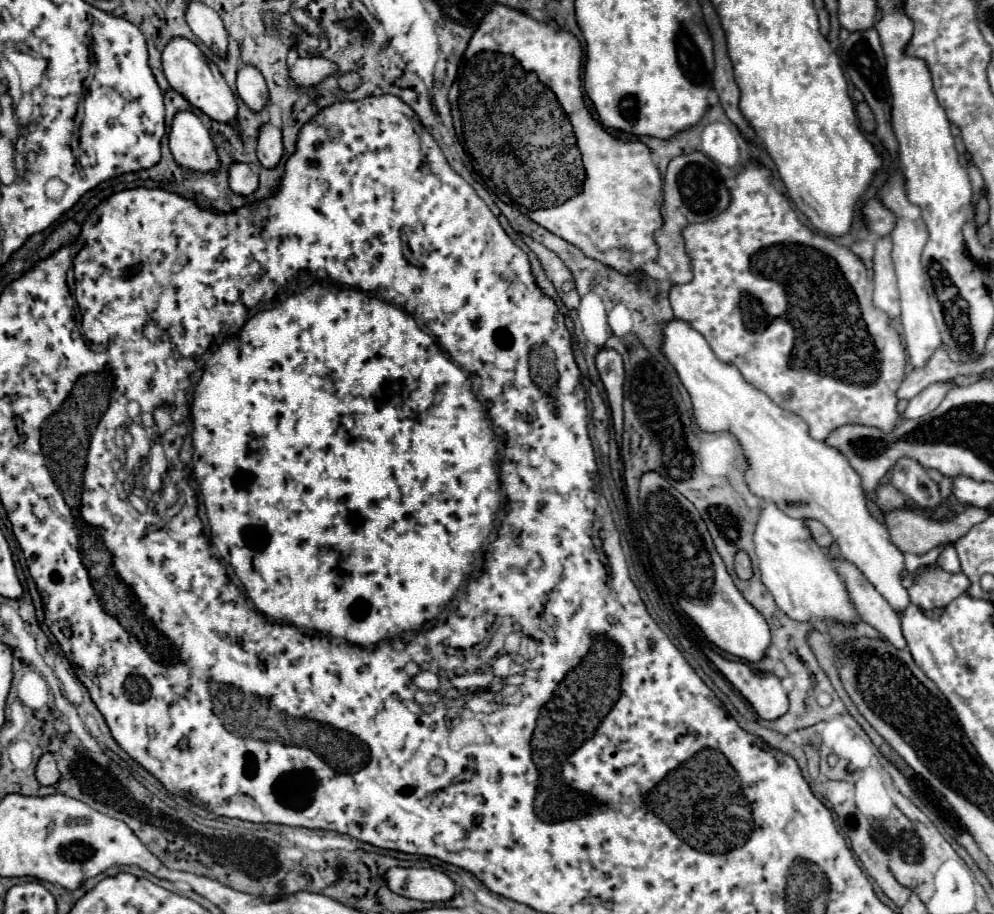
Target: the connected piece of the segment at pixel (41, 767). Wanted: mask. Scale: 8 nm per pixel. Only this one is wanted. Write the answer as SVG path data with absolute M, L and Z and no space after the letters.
M44 753L36 765L36 779L42 785L56 785L60 781L60 771L56 765L56 757L52 753Z

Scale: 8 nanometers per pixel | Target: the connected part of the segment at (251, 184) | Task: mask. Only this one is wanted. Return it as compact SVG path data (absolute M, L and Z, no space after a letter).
M234 161L228 169L228 183L230 183L230 189L234 193L250 195L258 187L258 175L250 169L248 163Z

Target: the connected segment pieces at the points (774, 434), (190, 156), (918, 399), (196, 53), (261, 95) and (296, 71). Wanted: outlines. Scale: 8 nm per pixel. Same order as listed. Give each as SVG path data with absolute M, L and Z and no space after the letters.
M670 321L664 327L664 345L662 345L664 355L668 361L674 365L678 371L680 381L688 389L694 405L694 417L696 423L702 431L730 431L732 435L738 437L738 441L744 447L744 455L748 459L748 469L746 469L746 483L750 491L764 501L776 503L784 513L790 517L800 517L800 519L816 519L828 527L828 531L834 535L842 557L856 565L860 573L876 587L876 591L890 603L890 607L902 615L906 607L910 605L908 589L902 587L902 573L906 569L904 565L904 555L902 551L892 543L890 533L886 525L876 521L872 513L866 507L866 493L860 483L860 475L852 469L848 459L834 447L830 447L826 441L816 441L810 437L806 423L792 411L786 411L778 407L774 401L770 401L768 395L760 393L752 385L744 381L740 371L734 365L726 365L716 359L708 343L700 333L690 329L684 321Z
M192 111L176 113L168 133L168 143L180 167L188 167L194 171L218 169L218 155L210 133L202 125L200 117L196 117Z
M934 383L934 385L930 385L928 389L924 389L914 399L908 401L908 407L902 413L902 417L912 419L912 417L928 415L930 411L934 411L940 405L940 401L944 399L944 393L948 393L950 387L952 387L952 383Z
M174 37L162 51L162 65L164 65L164 75L172 85L172 89L178 91L184 99L188 99L194 107L202 109L206 115L210 115L216 121L222 121L222 123L236 121L238 105L232 89L226 85L218 69L210 69L208 59L202 55L196 43L192 43L186 37Z
M244 63L238 69L236 89L238 89L240 99L250 109L262 109L268 103L268 87L266 87L266 81L264 81L262 73L254 65Z
M296 45L288 53L288 69L296 85L316 85L326 79L326 75L333 75L338 71L334 62L322 56L301 58L296 53Z

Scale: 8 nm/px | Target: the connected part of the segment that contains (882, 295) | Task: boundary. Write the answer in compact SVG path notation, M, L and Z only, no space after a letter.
M880 237L876 241L876 255L874 255L874 305L880 311L884 311L890 319L898 319L900 301L890 253L892 253L890 237Z

